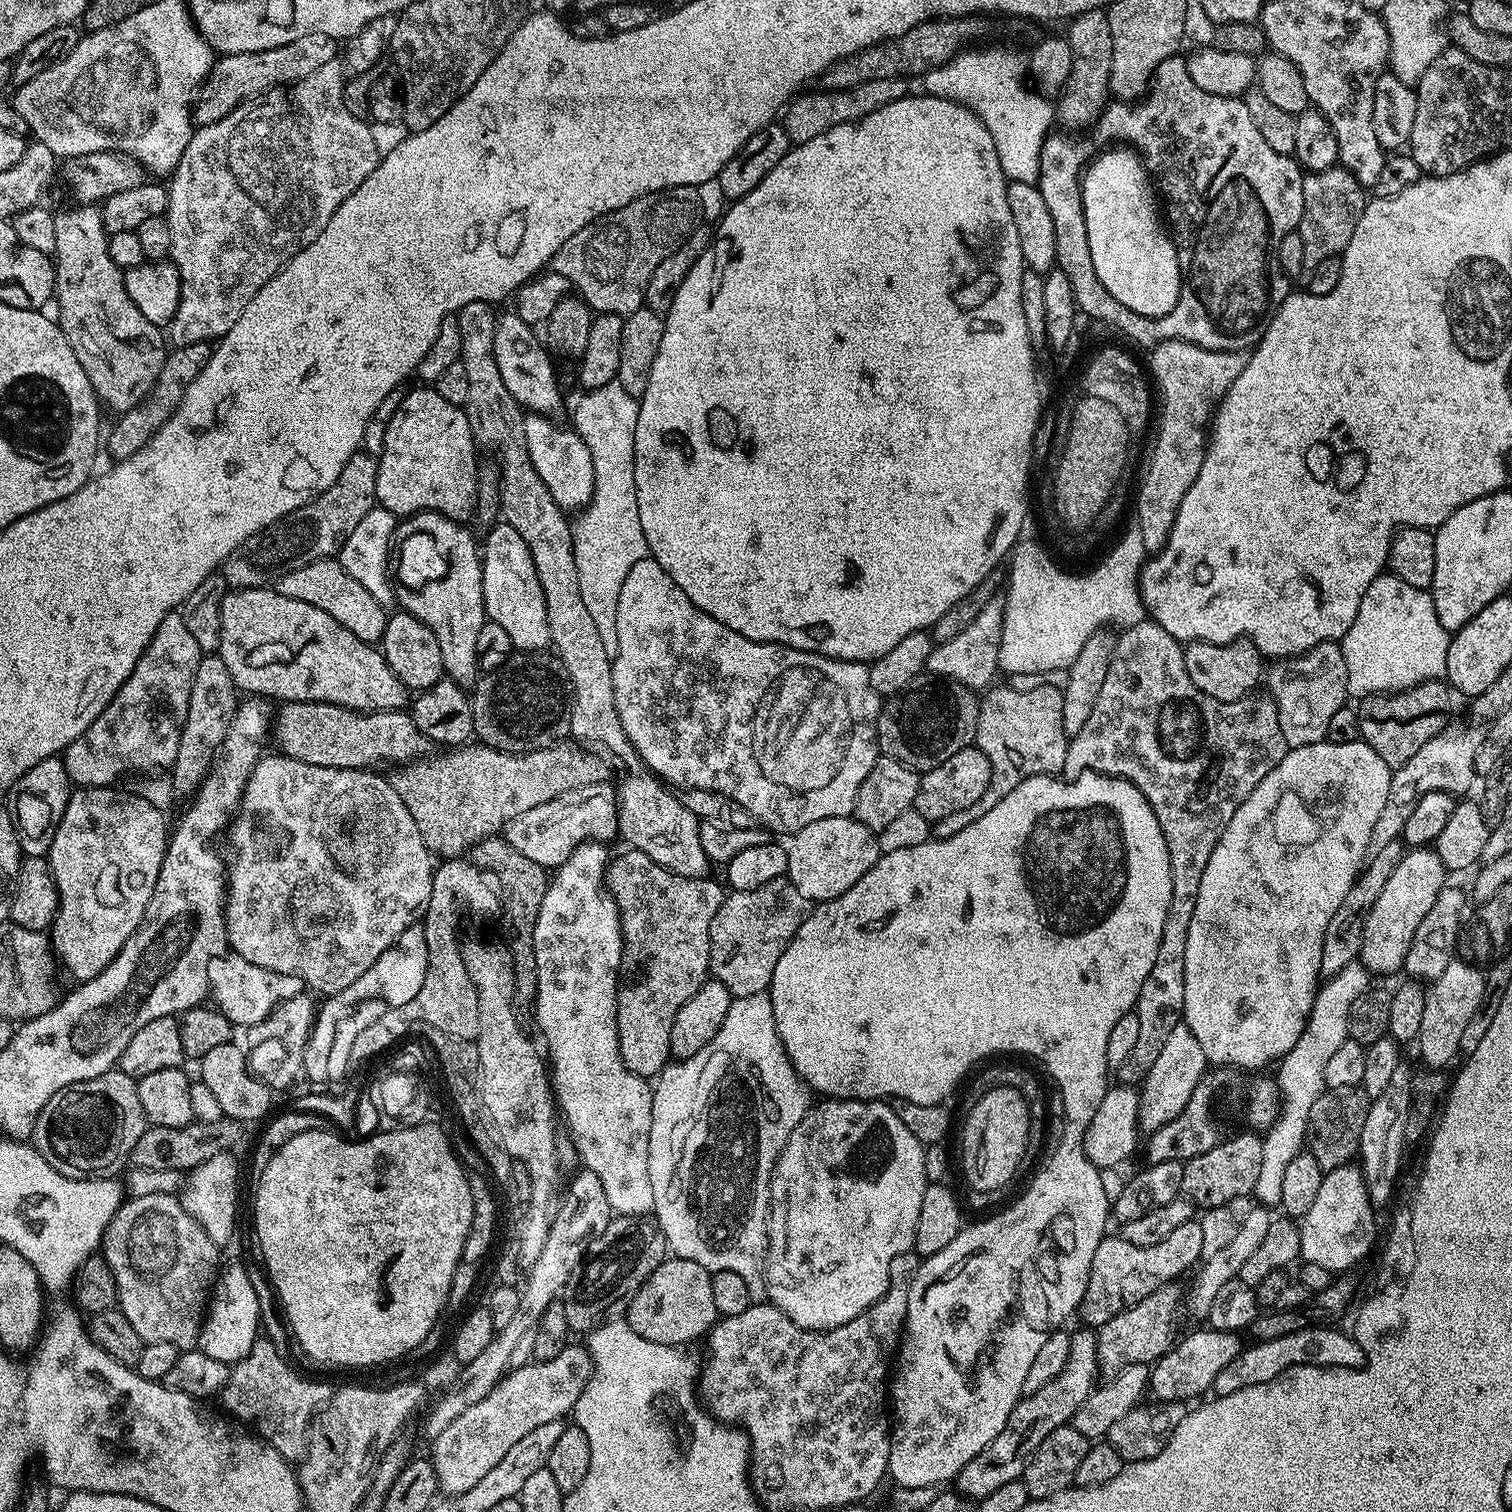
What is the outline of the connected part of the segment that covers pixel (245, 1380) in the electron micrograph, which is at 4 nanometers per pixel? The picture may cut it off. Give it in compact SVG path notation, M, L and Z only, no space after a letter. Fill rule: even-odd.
M258 1338L250 1354L231 1365L228 1381L220 1389L218 1400L224 1403L229 1417L237 1416L241 1425L247 1426L264 1443L278 1450L285 1460L299 1462L308 1451L310 1429L318 1413L331 1400L333 1391L333 1385L319 1384L316 1380L299 1376L280 1357L274 1341Z

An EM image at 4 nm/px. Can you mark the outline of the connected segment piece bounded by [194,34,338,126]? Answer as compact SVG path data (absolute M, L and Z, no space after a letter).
M322 34L298 38L298 42L290 42L286 46L278 46L274 50L221 55L213 63L211 72L195 93L195 123L203 126L218 122L222 118L226 118L226 114L230 114L239 104L245 104L248 100L257 100L265 92L270 92L274 88L291 86L297 80L322 70L322 66L326 66L326 62L337 59L337 56L337 41L326 38Z

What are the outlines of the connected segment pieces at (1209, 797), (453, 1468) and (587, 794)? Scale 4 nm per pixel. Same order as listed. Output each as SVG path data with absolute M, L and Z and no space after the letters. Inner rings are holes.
M1145 618L1137 624L1131 624L1129 628L1123 629L1116 636L1114 654L1110 658L1110 666L1106 670L1106 682L1102 682L1098 702L1094 702L1094 711L1090 713L1086 726L1082 726L1082 730L1078 730L1078 734L1069 739L1066 762L1062 773L1063 779L1073 780L1084 772L1101 772L1104 776L1120 776L1124 780L1129 780L1134 786L1138 786L1138 790L1142 790L1146 802L1150 802L1150 806L1162 826L1162 834L1166 838L1166 850L1170 854L1172 897L1170 898L1170 906L1166 910L1166 926L1162 926L1162 942L1158 946L1158 958L1154 958L1154 970L1150 970L1146 982L1142 982L1142 990L1136 999L1134 1011L1138 1018L1137 1042L1134 1050L1130 1050L1130 1055L1126 1057L1126 1062L1122 1062L1122 1066L1115 1069L1114 1072L1115 1079L1117 1076L1120 1079L1117 1081L1121 1085L1139 1086L1144 1083L1146 1074L1150 1074L1150 1070L1154 1067L1154 1062L1158 1059L1158 1054L1162 1051L1162 1046L1166 1043L1166 1037L1169 1036L1170 1030L1174 1030L1174 1026L1181 1023L1184 1014L1186 934L1190 930L1190 918L1194 918L1194 902L1198 902L1198 886L1202 886L1202 870L1206 870L1206 862L1210 862L1210 854L1214 854L1214 846L1218 842L1218 838L1222 838L1222 830L1226 830L1230 818L1234 818L1234 810L1238 810L1238 806L1242 806L1242 802L1246 802L1246 798L1250 798L1254 786L1258 786L1258 782L1262 782L1262 778L1266 778L1266 774L1270 774L1270 770L1274 770L1274 766L1278 766L1278 762L1282 762L1282 758L1289 750L1286 738L1282 734L1282 726L1278 722L1276 703L1267 694L1256 695L1249 694L1243 700L1235 700L1234 702L1222 702L1218 698L1210 698L1210 694L1198 690L1198 686L1194 686L1190 674L1186 674L1184 648L1181 641L1175 640L1170 634L1166 634L1166 630L1162 626L1158 626L1155 620Z
M569 1346L549 1360L511 1369L486 1398L474 1402L464 1414L458 1414L458 1418L431 1441L430 1461L436 1471L439 1491L449 1496L462 1494L477 1485L530 1430L546 1422L563 1421L567 1412L569 1415L575 1409L591 1376L592 1358L584 1346Z
M608 782L586 785L562 794L550 802L542 802L542 806L534 806L534 810L526 810L526 814L518 814L507 824L502 833L504 839L514 846L514 850L526 854L538 862L546 870L559 868L566 858L580 844L589 842L608 842L617 835L620 827L620 810L618 792Z

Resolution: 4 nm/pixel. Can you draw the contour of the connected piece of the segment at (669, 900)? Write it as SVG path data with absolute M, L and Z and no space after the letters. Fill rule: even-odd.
M624 850L620 857L608 865L606 887L620 911L620 929L624 949L620 959L620 985L616 988L618 1006L618 1046L626 1070L645 1078L655 1078L670 1063L670 1030L678 1010L709 979L710 926L718 906L722 906L725 889L713 878L703 876L679 876L654 862L646 854Z

